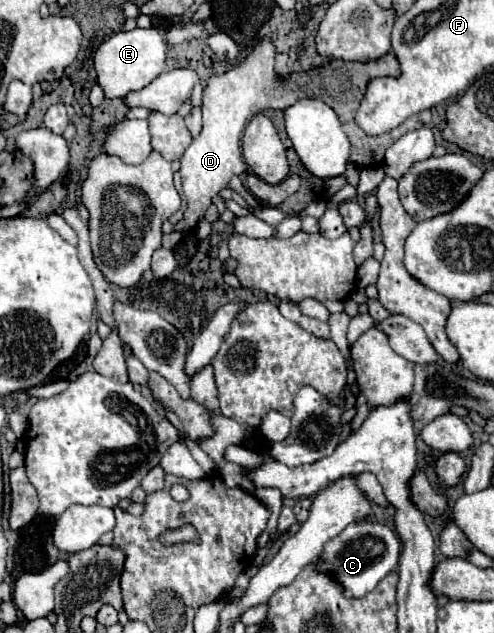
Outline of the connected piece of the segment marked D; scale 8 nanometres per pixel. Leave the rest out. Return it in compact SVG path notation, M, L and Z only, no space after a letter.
M265 38L261 44L255 46L255 50L237 66L229 68L221 76L211 76L209 84L203 90L203 130L201 134L191 142L191 146L185 150L181 158L181 180L183 180L183 194L187 198L187 210L183 218L173 226L175 232L181 232L183 236L189 234L205 216L209 204L213 198L219 196L223 188L227 188L229 180L235 174L243 174L247 170L247 164L241 154L241 136L243 130L249 122L251 116L263 112L263 110L285 110L293 106L297 100L303 98L317 98L331 106L341 120L343 130L351 138L353 152L351 152L351 162L357 166L377 166L383 164L383 154L385 150L399 140L405 132L417 130L421 126L427 126L431 122L431 112L423 110L419 114L409 116L403 124L393 128L391 132L379 134L379 136L369 136L365 134L357 122L355 122L355 112L359 108L359 102L365 96L365 88L369 80L379 78L379 76L399 76L399 62L393 52L387 56L379 58L379 62L339 62L335 60L335 70L331 66L317 68L317 72L297 72L285 78L279 78L273 70L273 58L275 58L275 48L269 38Z

